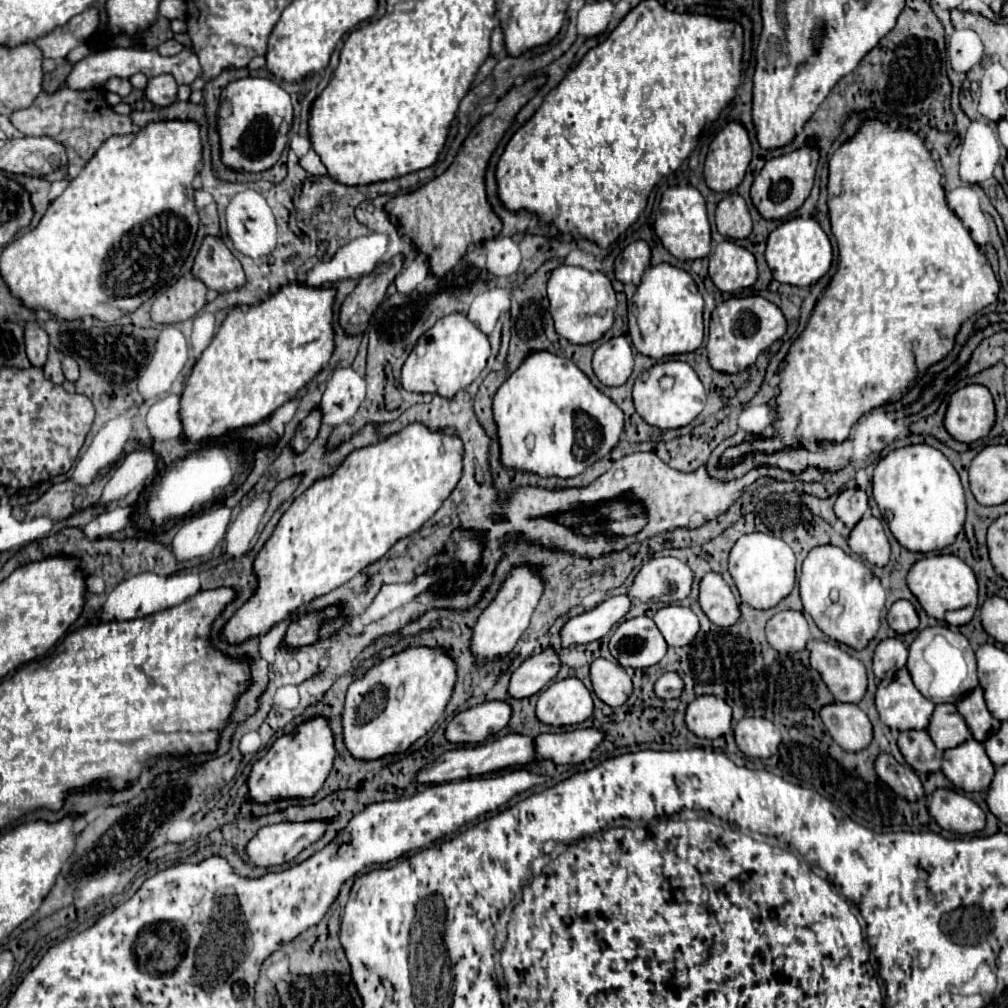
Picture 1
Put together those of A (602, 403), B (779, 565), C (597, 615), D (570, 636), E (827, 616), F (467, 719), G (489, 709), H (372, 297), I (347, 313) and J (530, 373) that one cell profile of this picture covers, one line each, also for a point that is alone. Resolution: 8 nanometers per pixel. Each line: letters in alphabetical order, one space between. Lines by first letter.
A J
B
C D
E
F G
H I

